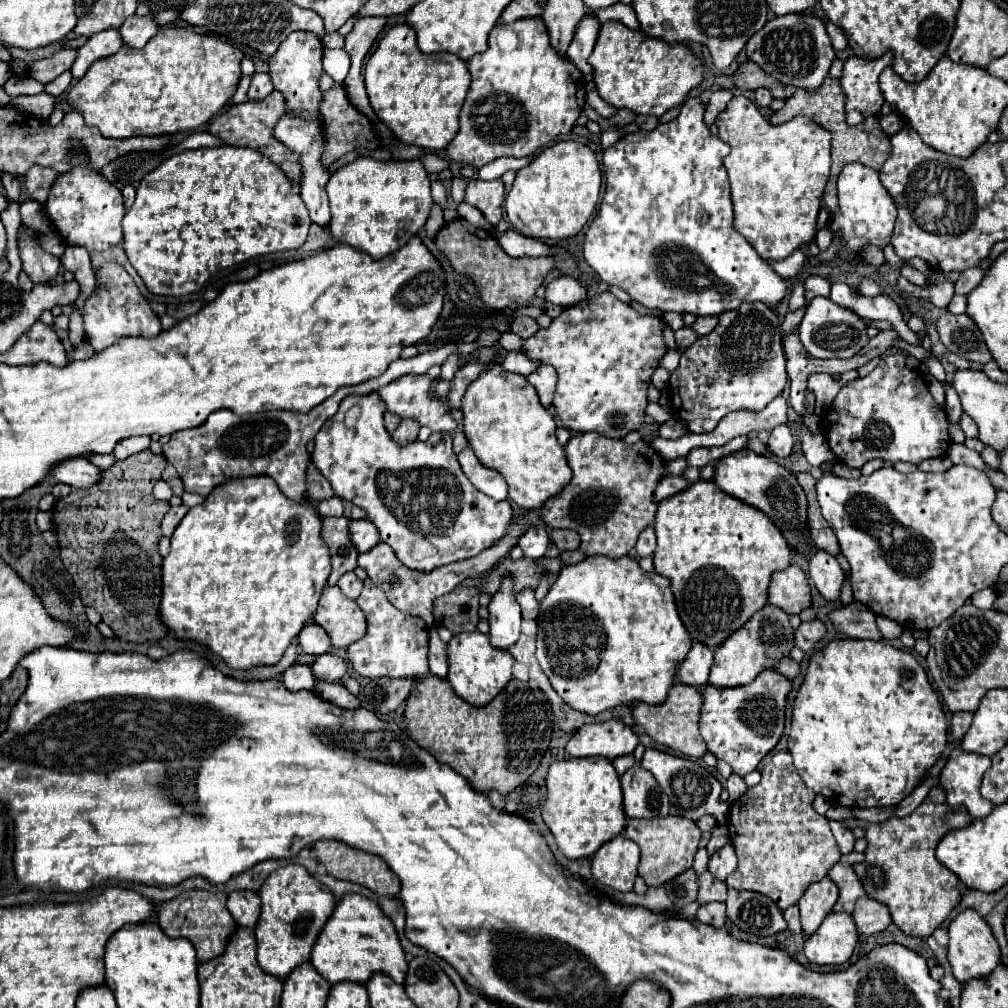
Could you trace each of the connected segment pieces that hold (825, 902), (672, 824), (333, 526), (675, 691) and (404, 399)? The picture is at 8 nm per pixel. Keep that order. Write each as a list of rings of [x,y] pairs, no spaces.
[[[824,877],[822,881],[816,881],[806,889],[806,893],[798,903],[802,929],[806,935],[812,935],[820,927],[822,919],[832,911],[836,899],[838,899],[838,887],[830,877]]]
[[[668,815],[668,817],[656,817],[656,819],[628,819],[624,837],[632,839],[640,847],[640,865],[638,865],[638,875],[644,877],[646,885],[658,887],[670,881],[672,877],[680,875],[682,871],[692,867],[692,859],[698,851],[698,841],[700,841],[700,829],[694,821],[678,815]]]
[[[324,517],[322,535],[324,541],[328,541],[330,547],[330,559],[332,559],[332,573],[328,577],[328,585],[336,585],[336,581],[356,569],[356,557],[358,549],[352,545],[352,539],[348,537],[348,525],[352,519],[348,517]]]
[[[674,683],[670,687],[668,699],[660,705],[648,705],[648,703],[634,703],[632,705],[632,719],[634,725],[642,727],[654,741],[660,745],[666,745],[670,749],[676,749],[688,757],[700,757],[706,751],[706,745],[698,733],[698,717],[700,717],[700,705],[702,705],[702,693],[698,687],[688,687],[684,683]]]
[[[432,367],[430,371],[426,371],[424,375],[404,375],[396,381],[392,381],[390,385],[378,389],[380,397],[384,399],[388,411],[396,413],[400,419],[414,419],[420,427],[428,427],[430,431],[456,431],[456,423],[452,421],[452,417],[448,415],[448,409],[444,407],[444,403],[440,399],[430,399],[428,397],[428,389],[432,379],[436,379],[440,375],[440,367]]]

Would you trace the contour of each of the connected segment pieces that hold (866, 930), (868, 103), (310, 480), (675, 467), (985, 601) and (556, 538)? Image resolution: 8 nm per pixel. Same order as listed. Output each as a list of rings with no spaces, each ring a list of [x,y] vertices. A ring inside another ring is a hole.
[[[860,897],[860,901],[856,901],[856,909],[854,909],[852,917],[858,927],[858,933],[862,933],[862,935],[880,933],[890,923],[888,907],[870,897]]]
[[[888,49],[878,59],[864,57],[848,57],[844,63],[844,71],[840,77],[840,85],[846,97],[846,121],[848,125],[858,125],[866,117],[876,115],[884,103],[878,75],[884,67],[892,65],[892,51]]]
[[[312,463],[308,465],[308,471],[306,471],[306,491],[308,491],[308,497],[316,503],[334,495],[326,477]]]
[[[682,457],[672,459],[672,461],[664,461],[664,471],[666,471],[666,475],[676,475],[676,473],[682,475],[684,469],[686,469],[686,461],[684,461]]]
[[[988,587],[988,589],[982,589],[980,593],[976,593],[976,595],[972,597],[972,603],[974,603],[976,607],[980,607],[980,609],[992,609],[998,597],[1000,597],[998,589],[996,589],[996,587]]]
[[[554,529],[554,531],[550,531],[550,541],[560,551],[574,551],[580,545],[580,535],[572,529]]]

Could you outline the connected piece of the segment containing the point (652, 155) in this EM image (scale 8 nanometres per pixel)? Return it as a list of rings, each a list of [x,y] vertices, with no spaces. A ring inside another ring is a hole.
[[[690,95],[674,121],[652,131],[630,133],[604,151],[606,193],[586,231],[584,259],[604,283],[624,289],[648,309],[718,315],[736,309],[742,301],[778,305],[786,295],[786,283],[732,227],[730,183],[722,163],[730,147],[710,135],[702,121],[704,111],[706,103],[700,95]]]

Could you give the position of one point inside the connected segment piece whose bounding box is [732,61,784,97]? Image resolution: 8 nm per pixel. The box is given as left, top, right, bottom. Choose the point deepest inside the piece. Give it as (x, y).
(749, 76)

